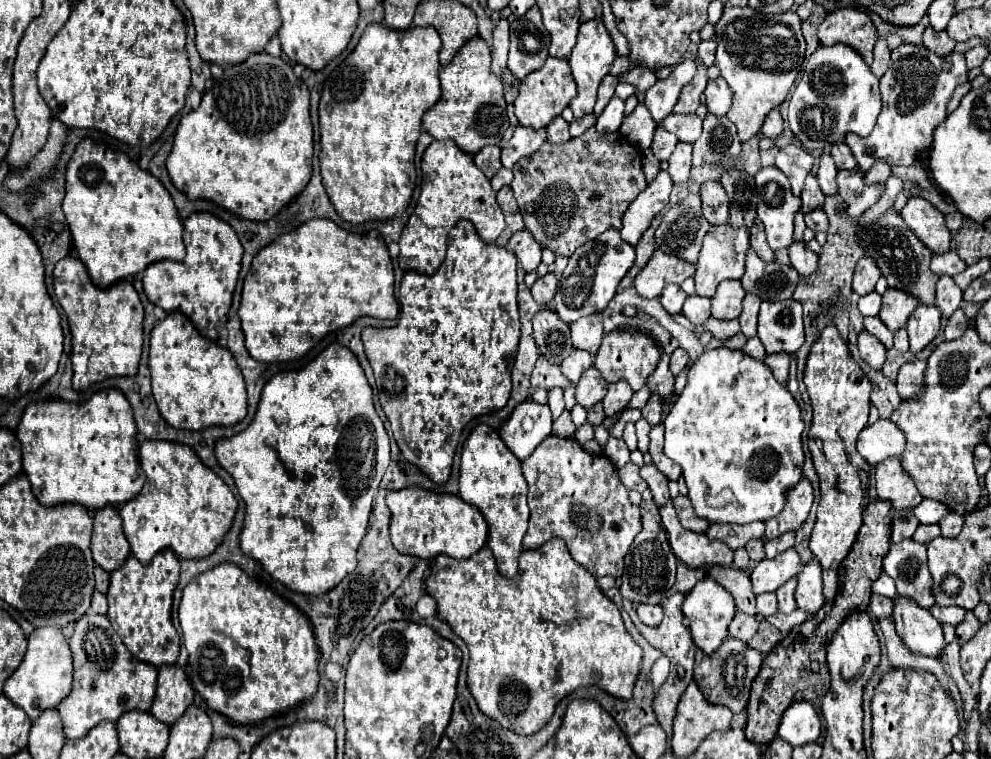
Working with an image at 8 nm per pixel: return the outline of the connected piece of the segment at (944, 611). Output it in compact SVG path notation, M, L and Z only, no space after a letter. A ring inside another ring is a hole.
M933 605L929 611L939 623L949 623L953 627L959 625L967 613L963 607L937 607L937 605Z

